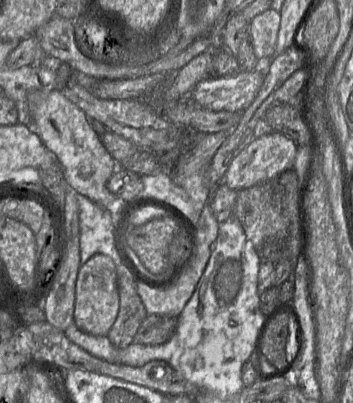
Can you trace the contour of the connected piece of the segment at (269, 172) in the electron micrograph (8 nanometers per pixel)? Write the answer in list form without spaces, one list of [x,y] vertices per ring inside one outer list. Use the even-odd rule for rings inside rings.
[[[272,132],[254,139],[231,162],[222,183],[234,190],[246,189],[293,168],[298,145],[290,138]]]

